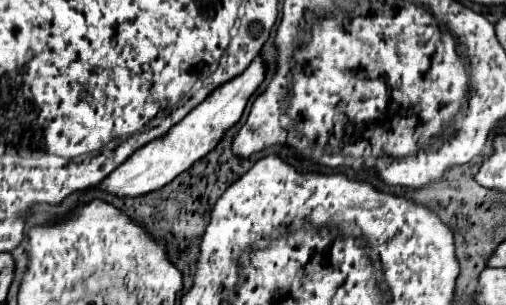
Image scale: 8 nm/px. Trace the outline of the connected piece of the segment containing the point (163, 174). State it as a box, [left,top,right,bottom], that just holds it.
[96,56,266,198]

